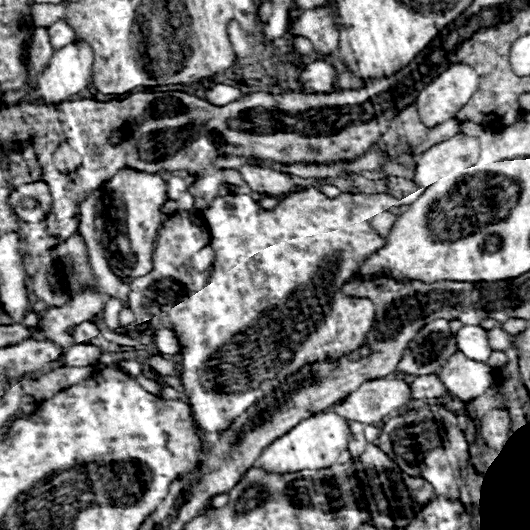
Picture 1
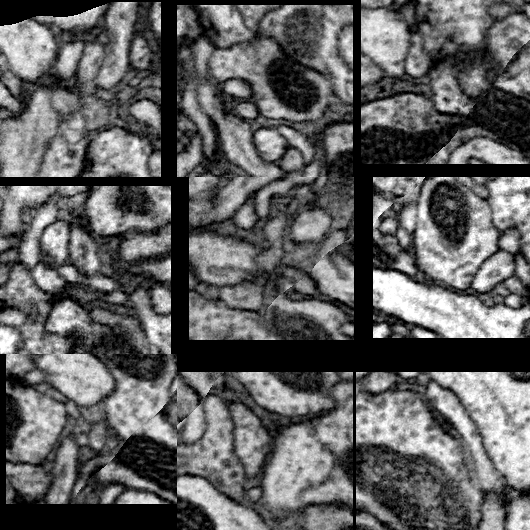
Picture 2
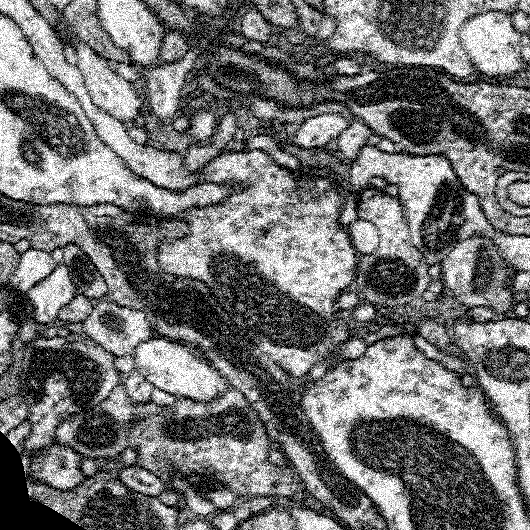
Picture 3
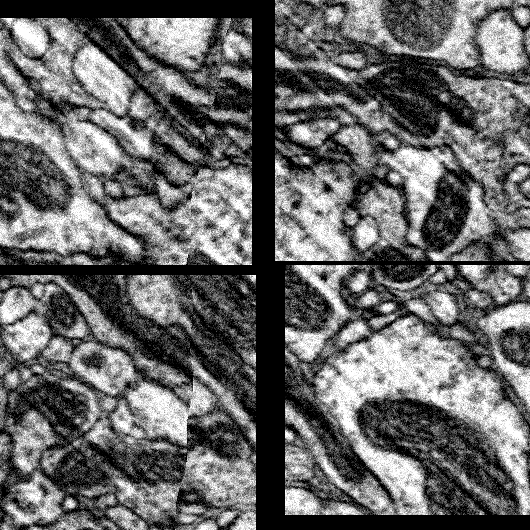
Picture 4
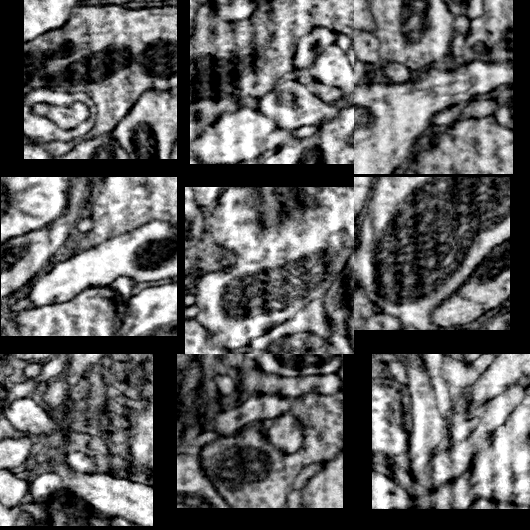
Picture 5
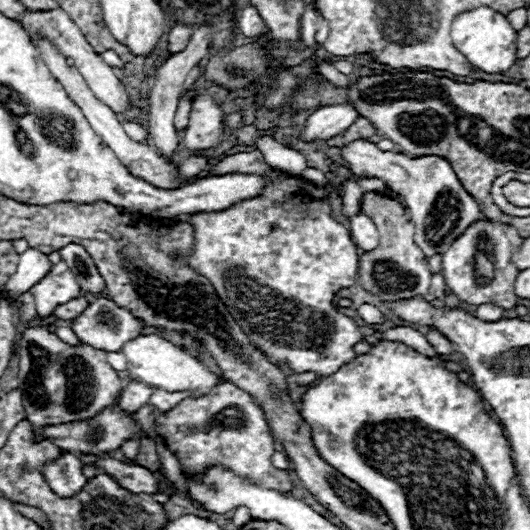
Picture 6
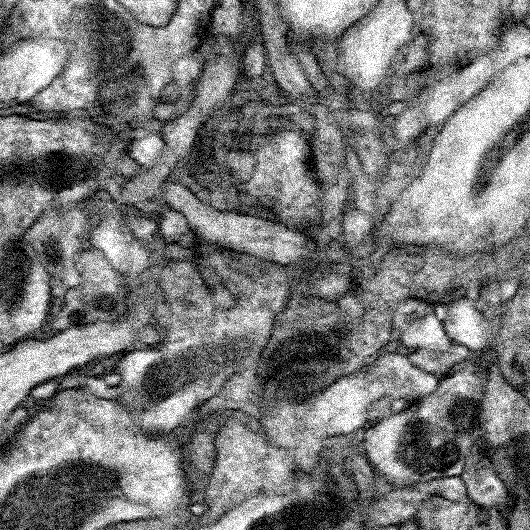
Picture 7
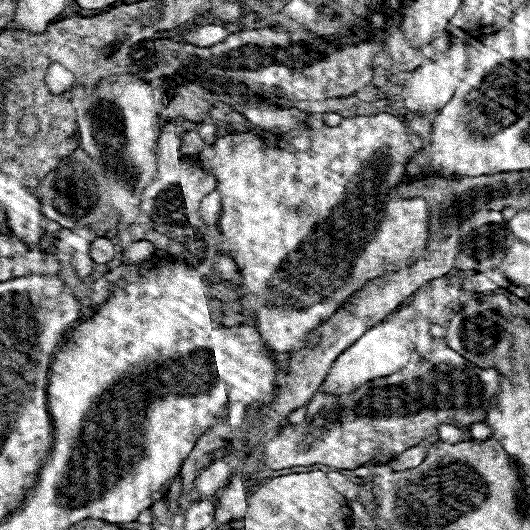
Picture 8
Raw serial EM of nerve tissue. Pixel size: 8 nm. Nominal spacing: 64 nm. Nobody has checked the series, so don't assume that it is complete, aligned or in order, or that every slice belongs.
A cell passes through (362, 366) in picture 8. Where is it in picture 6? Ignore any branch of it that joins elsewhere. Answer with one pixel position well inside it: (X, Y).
(165, 366)

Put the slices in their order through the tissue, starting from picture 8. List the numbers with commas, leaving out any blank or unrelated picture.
8, 1, 4, 3, 6, 5, 7, 2

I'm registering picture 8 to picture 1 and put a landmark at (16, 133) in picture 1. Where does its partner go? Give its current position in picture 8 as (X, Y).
(6, 60)

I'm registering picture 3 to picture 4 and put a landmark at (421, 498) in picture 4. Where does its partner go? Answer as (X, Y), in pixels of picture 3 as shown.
(408, 516)

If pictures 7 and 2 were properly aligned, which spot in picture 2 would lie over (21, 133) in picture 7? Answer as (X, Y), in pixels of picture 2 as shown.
(401, 109)

